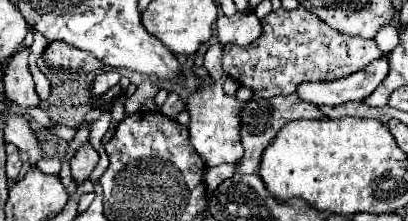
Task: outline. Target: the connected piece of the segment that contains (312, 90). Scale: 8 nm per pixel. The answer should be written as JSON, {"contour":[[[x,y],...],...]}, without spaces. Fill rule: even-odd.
{"contour":[[[387,57],[375,59],[363,71],[349,75],[337,81],[319,81],[319,83],[301,83],[297,95],[315,105],[341,105],[347,101],[365,101],[377,85],[387,77],[389,63]]]}

